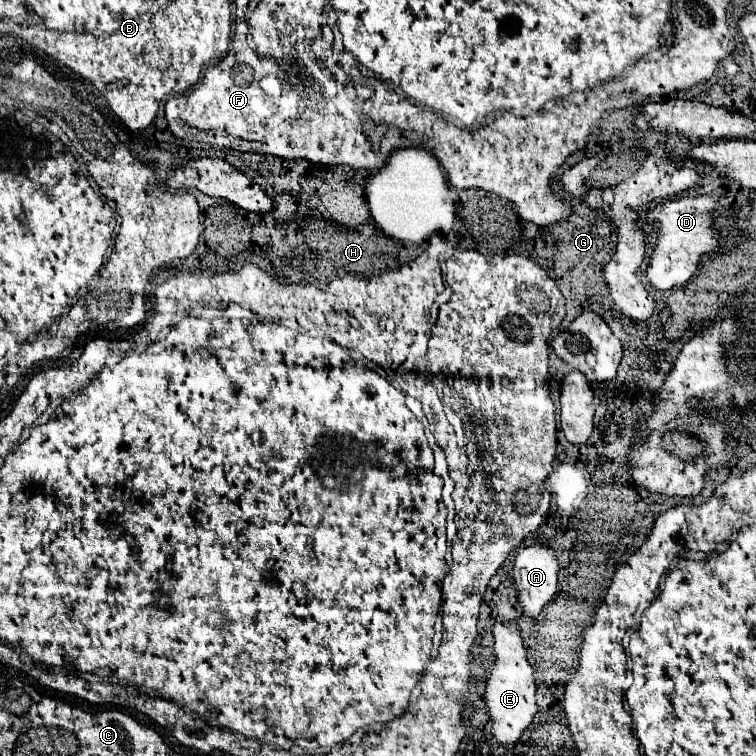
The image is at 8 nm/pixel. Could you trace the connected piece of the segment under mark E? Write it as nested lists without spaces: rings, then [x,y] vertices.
[[[498,622],[492,628],[494,636],[494,668],[486,674],[486,692],[484,702],[488,708],[488,716],[492,722],[492,740],[510,752],[516,744],[520,734],[532,722],[534,714],[538,712],[536,706],[536,684],[534,684],[534,668],[528,664],[526,650],[522,646],[522,638],[516,630],[516,622],[502,624]]]

